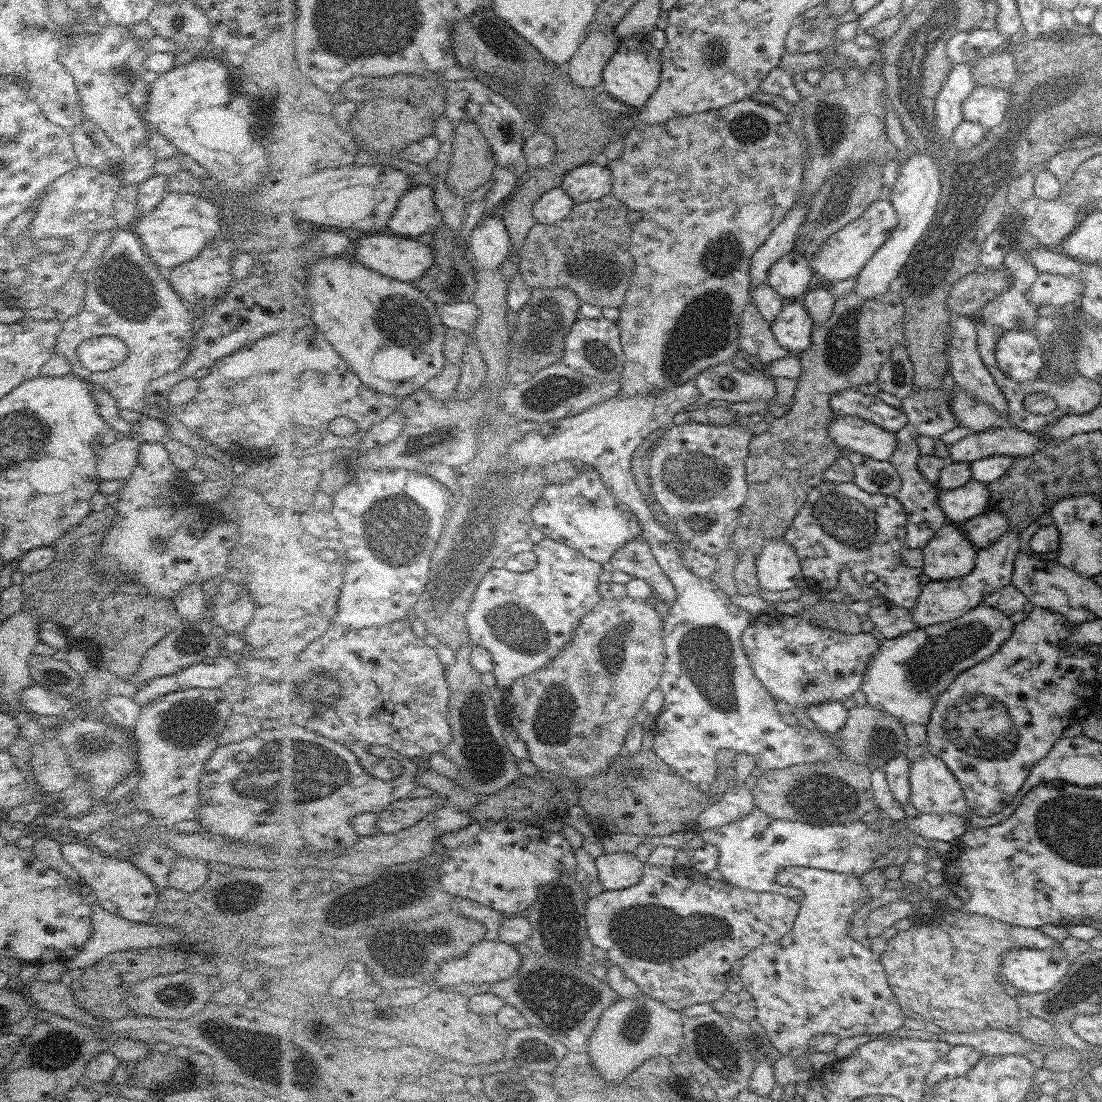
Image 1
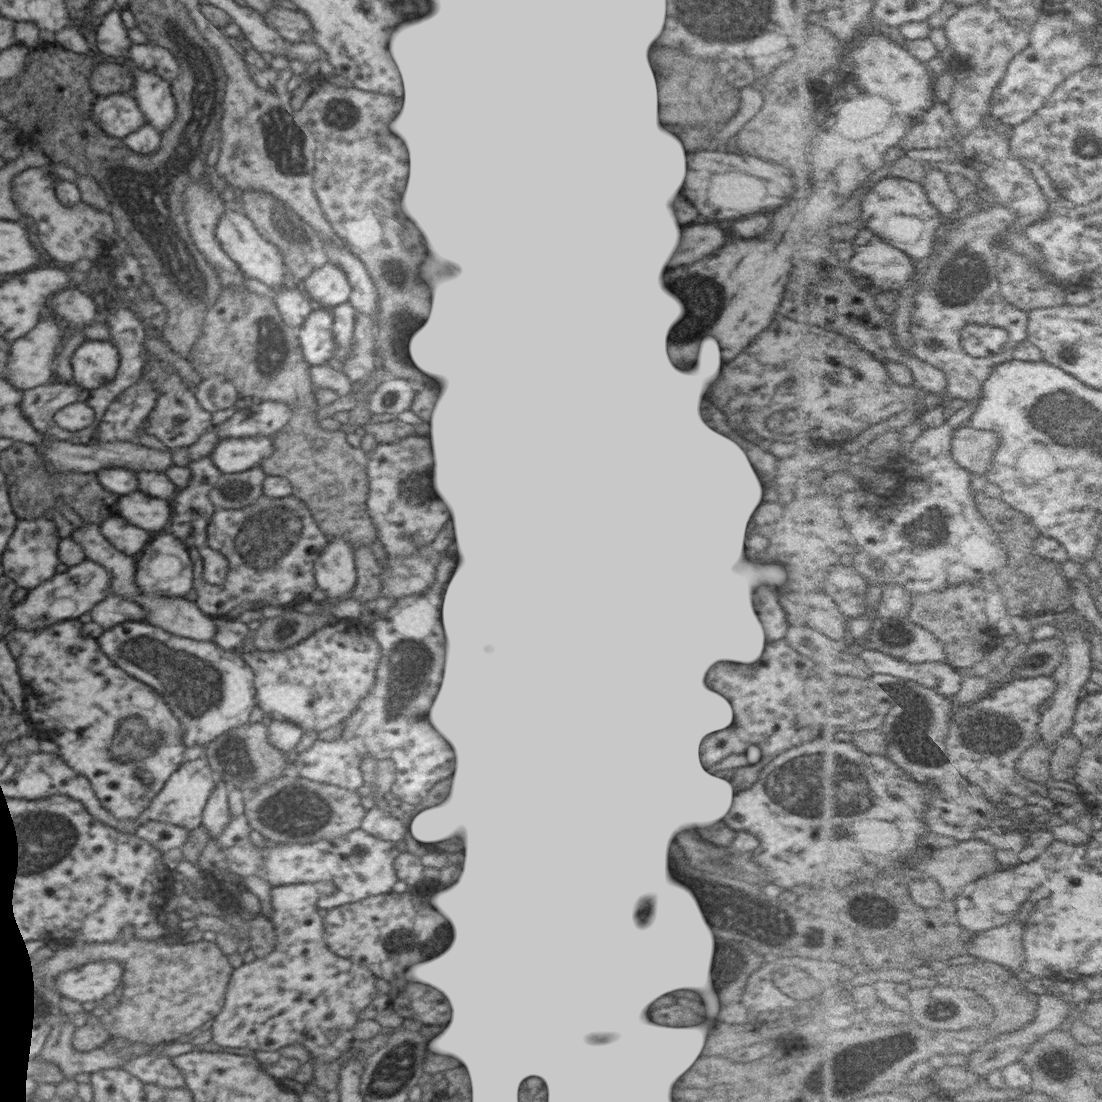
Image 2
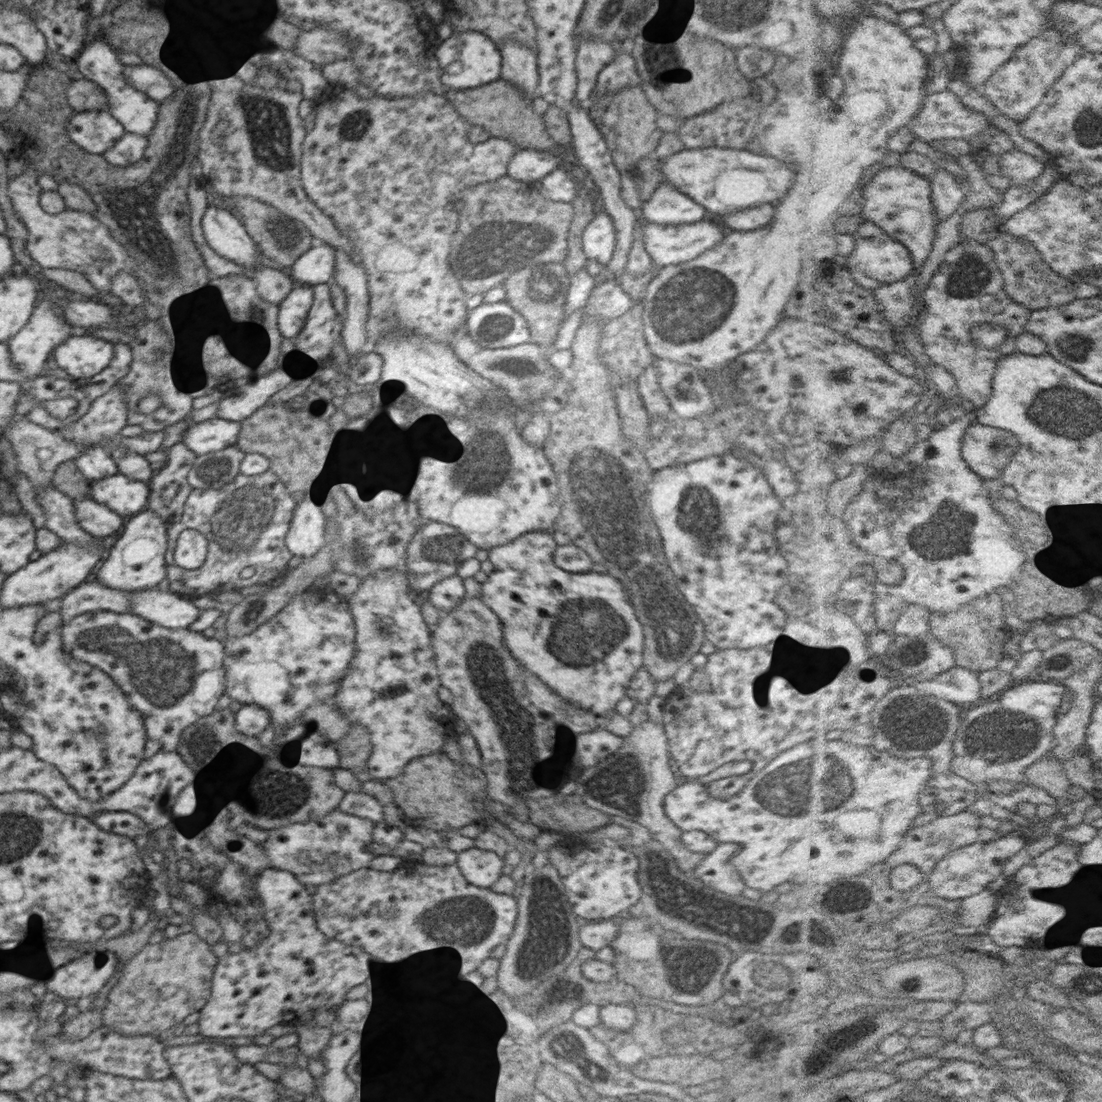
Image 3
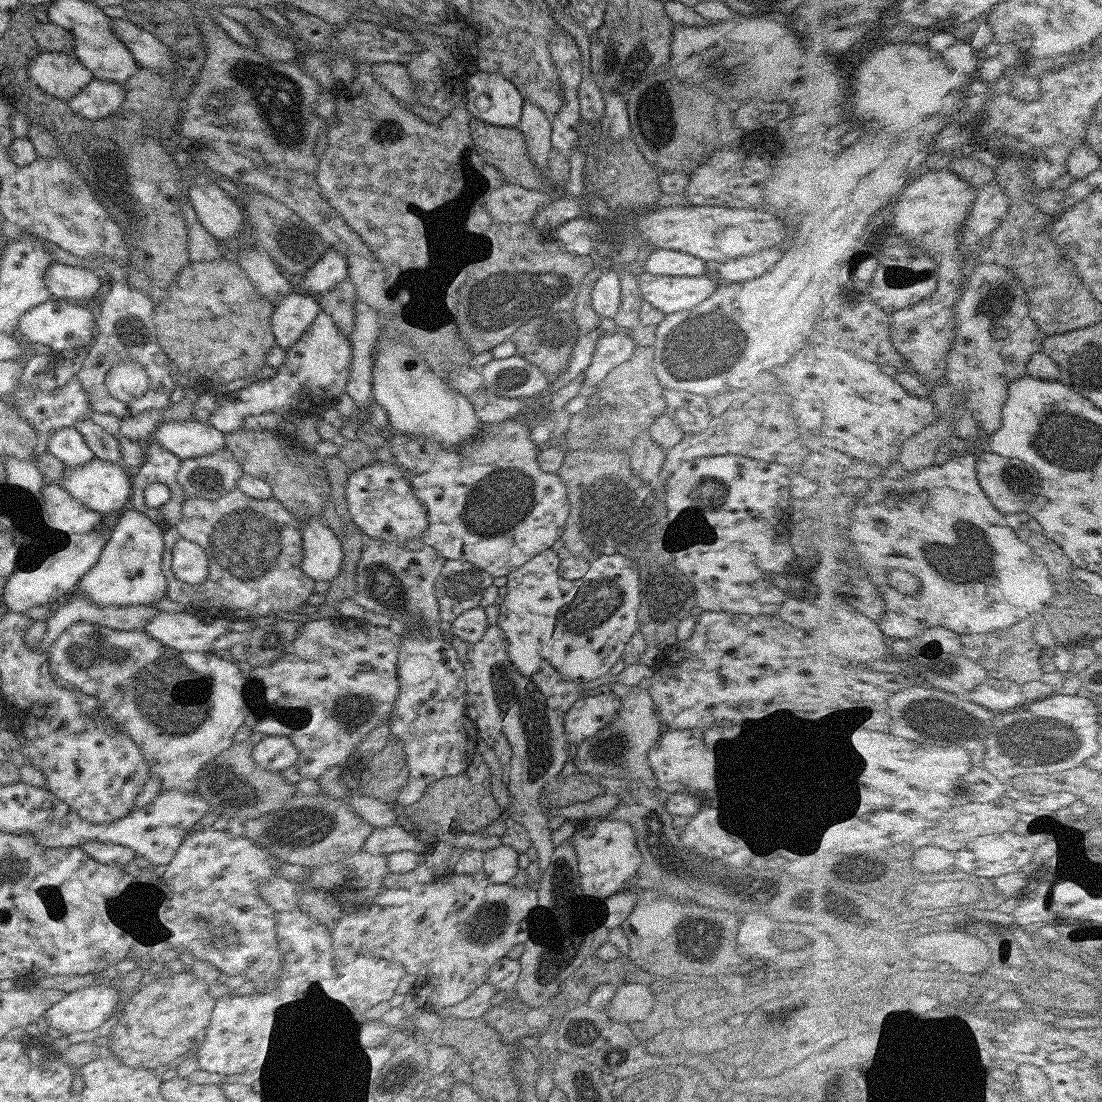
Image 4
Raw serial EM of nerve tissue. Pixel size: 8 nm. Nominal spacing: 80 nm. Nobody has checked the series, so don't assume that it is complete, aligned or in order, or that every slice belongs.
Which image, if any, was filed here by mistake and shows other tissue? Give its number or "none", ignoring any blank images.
none

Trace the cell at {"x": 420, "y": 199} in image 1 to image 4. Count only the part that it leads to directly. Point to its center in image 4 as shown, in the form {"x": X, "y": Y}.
{"x": 667, "y": 262}

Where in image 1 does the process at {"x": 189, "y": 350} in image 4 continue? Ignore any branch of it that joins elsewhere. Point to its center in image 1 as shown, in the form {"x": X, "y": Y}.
{"x": 845, "y": 352}

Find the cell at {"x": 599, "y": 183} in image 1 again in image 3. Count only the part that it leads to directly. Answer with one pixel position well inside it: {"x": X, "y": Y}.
{"x": 531, "y": 166}

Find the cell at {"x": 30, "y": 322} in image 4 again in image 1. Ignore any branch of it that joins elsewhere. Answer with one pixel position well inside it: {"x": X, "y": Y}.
{"x": 1019, "y": 356}

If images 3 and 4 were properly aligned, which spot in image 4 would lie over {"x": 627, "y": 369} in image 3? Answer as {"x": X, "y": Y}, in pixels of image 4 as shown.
{"x": 640, "y": 405}

